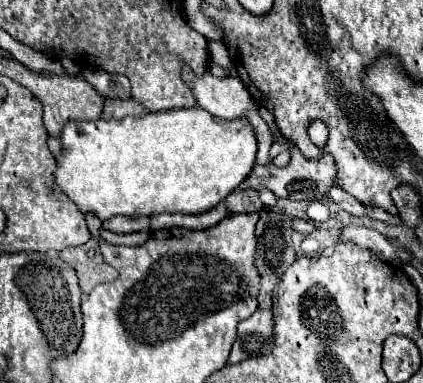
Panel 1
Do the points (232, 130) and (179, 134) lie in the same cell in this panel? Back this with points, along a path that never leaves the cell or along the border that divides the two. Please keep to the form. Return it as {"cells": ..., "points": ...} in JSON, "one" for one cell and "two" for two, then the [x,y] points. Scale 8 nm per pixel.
{"cells":"one","points":[[207,136]]}

